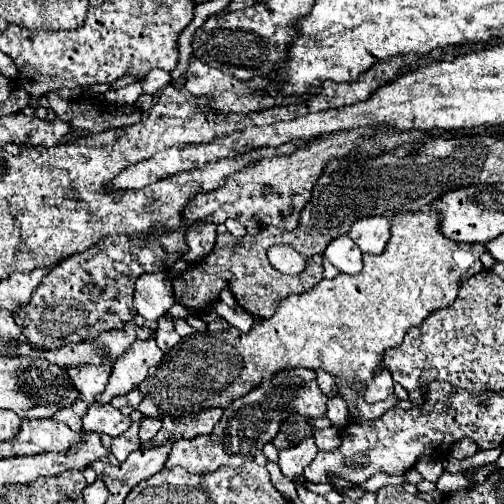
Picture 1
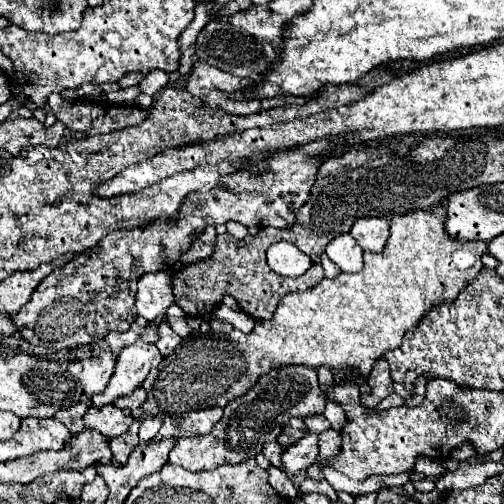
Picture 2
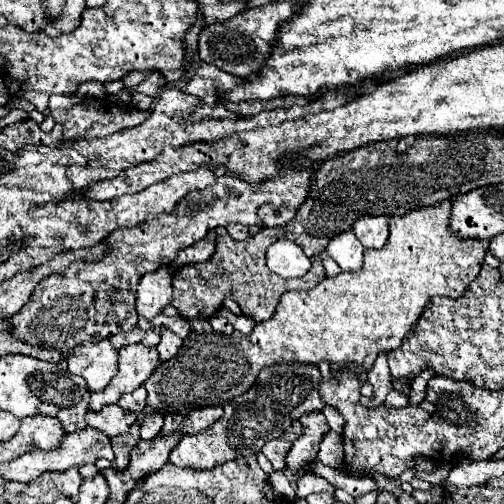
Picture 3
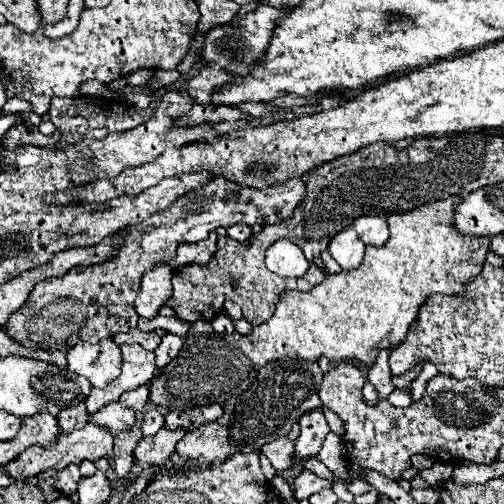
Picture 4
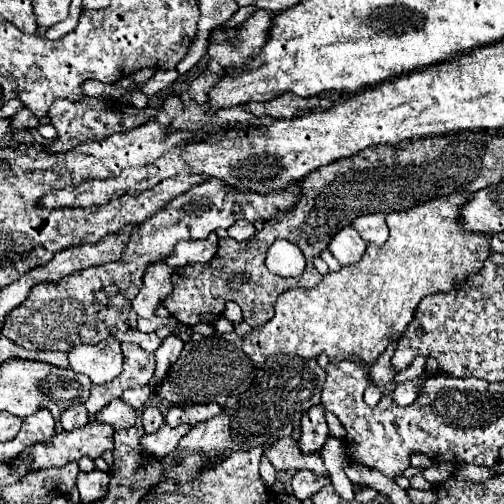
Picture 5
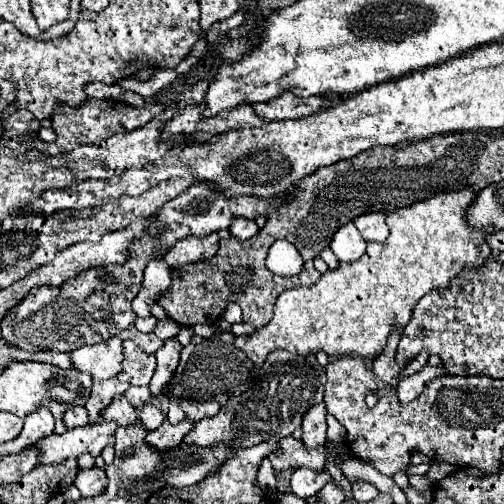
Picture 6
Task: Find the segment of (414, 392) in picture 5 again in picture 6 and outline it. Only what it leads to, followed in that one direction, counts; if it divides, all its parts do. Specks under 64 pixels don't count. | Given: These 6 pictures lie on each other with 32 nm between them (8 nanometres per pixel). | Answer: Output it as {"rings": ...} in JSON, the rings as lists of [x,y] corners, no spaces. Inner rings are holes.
{"rings":[[[424,366],[420,372],[416,372],[414,376],[408,376],[408,378],[402,378],[400,380],[400,384],[398,384],[398,398],[400,398],[400,402],[404,402],[404,404],[408,404],[408,402],[412,402],[414,398],[418,398],[420,394],[422,394],[422,386],[428,382],[428,380],[432,380],[432,378],[436,378],[436,376],[444,376],[446,372],[444,372],[444,366]]]}

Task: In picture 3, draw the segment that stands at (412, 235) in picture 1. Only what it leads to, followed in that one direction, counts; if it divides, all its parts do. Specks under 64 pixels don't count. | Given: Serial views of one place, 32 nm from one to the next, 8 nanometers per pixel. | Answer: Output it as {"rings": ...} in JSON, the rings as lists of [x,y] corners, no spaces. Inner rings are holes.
{"rings":[[[452,198],[428,208],[406,212],[402,216],[392,216],[388,242],[380,250],[366,250],[364,266],[360,270],[340,272],[338,276],[324,278],[308,292],[286,292],[280,298],[274,316],[268,322],[256,324],[250,334],[240,334],[238,330],[234,330],[230,336],[218,332],[190,332],[178,354],[158,366],[158,370],[154,370],[150,380],[144,384],[148,390],[148,406],[154,410],[160,408],[164,412],[180,414],[188,414],[190,410],[204,406],[222,406],[224,402],[244,394],[254,384],[258,372],[264,366],[276,362],[298,360],[306,364],[318,364],[322,360],[328,360],[334,366],[340,366],[340,362],[354,362],[354,366],[370,370],[380,352],[390,352],[402,344],[406,332],[410,332],[412,326],[418,322],[420,312],[428,306],[430,298],[462,296],[466,286],[478,276],[482,268],[490,240],[464,240],[456,236],[448,228],[450,208]]]}

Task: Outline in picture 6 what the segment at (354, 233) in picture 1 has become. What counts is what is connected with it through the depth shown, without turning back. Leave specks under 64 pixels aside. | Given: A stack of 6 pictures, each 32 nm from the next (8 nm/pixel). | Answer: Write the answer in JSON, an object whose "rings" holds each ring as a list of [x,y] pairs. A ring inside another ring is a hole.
{"rings":[[[368,212],[362,214],[354,220],[356,228],[360,230],[364,240],[374,240],[374,242],[384,242],[388,238],[388,226],[384,222],[382,212]]]}

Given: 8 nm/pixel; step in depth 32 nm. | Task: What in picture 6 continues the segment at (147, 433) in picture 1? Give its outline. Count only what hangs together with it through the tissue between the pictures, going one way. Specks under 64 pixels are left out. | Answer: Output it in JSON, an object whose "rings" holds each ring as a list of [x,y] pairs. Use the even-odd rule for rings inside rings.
{"rings":[[[144,404],[140,410],[140,422],[148,428],[148,430],[156,430],[162,422],[164,422],[164,414],[160,408],[156,408],[154,404]]]}

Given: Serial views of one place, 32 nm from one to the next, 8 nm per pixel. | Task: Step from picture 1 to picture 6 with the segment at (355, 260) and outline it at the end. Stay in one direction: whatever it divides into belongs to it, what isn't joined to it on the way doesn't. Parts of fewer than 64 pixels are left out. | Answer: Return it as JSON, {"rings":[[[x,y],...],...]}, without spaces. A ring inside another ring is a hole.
{"rings":[[[344,224],[344,228],[340,228],[334,234],[334,238],[330,242],[330,248],[338,256],[338,260],[354,262],[364,254],[366,242],[364,242],[364,238],[360,236],[360,232],[356,230],[354,224]]]}

